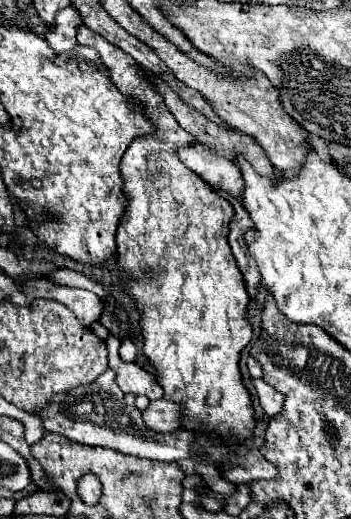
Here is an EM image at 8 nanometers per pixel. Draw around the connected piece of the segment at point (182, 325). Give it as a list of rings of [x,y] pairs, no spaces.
[[[84,23],[80,25],[80,45],[92,47],[102,55],[102,61],[110,71],[110,79],[120,87],[122,93],[142,99],[144,113],[156,125],[156,135],[146,137],[146,145],[132,145],[120,159],[120,173],[124,181],[122,191],[126,193],[128,207],[116,233],[118,267],[128,277],[124,289],[138,301],[138,309],[142,313],[140,323],[144,353],[156,367],[156,381],[162,385],[166,399],[182,403],[184,429],[222,431],[222,439],[234,439],[234,435],[250,437],[254,429],[254,409],[238,369],[240,351],[252,339],[252,329],[246,319],[250,295],[246,295],[244,277],[228,245],[234,209],[224,197],[214,193],[202,177],[186,169],[186,165],[180,161],[176,153],[178,147],[190,147],[196,143],[196,139],[178,125],[174,115],[164,105],[162,95],[146,77],[144,67],[122,49],[108,43],[102,35],[90,31]]]

